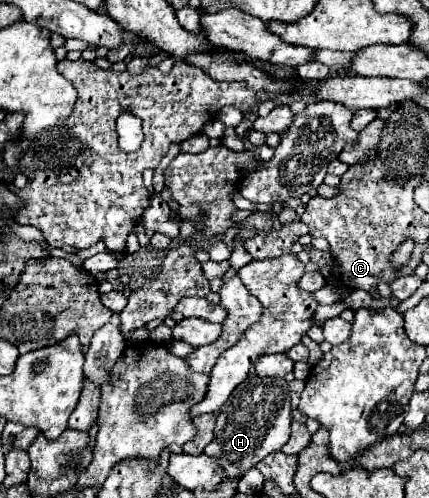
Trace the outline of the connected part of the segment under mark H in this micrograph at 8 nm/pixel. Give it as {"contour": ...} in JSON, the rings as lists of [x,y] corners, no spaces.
{"contour":[[[250,377],[234,389],[230,401],[222,409],[222,413],[218,413],[214,439],[206,445],[204,455],[218,461],[218,465],[224,469],[224,481],[238,479],[266,455],[282,449],[290,435],[290,423],[292,413],[288,383],[282,379]]]}

